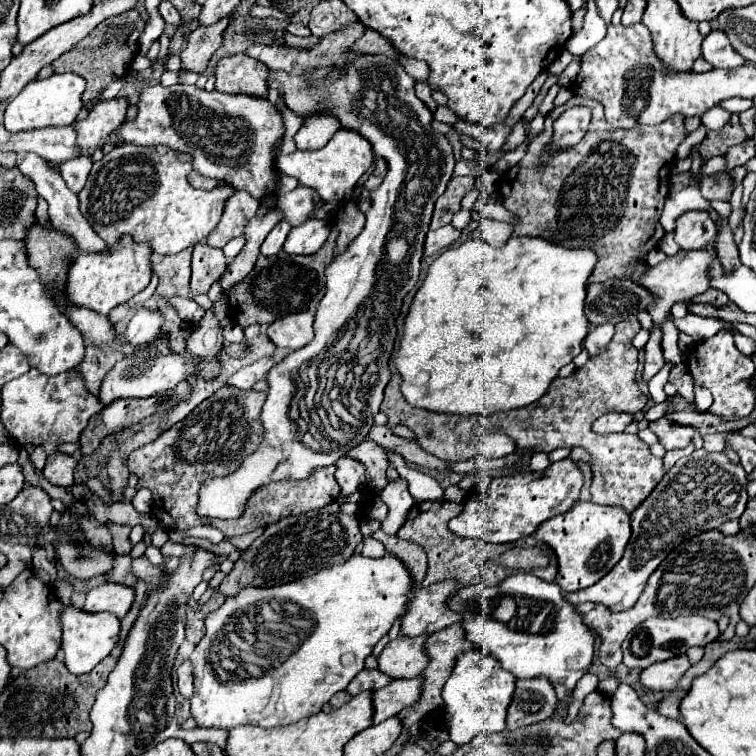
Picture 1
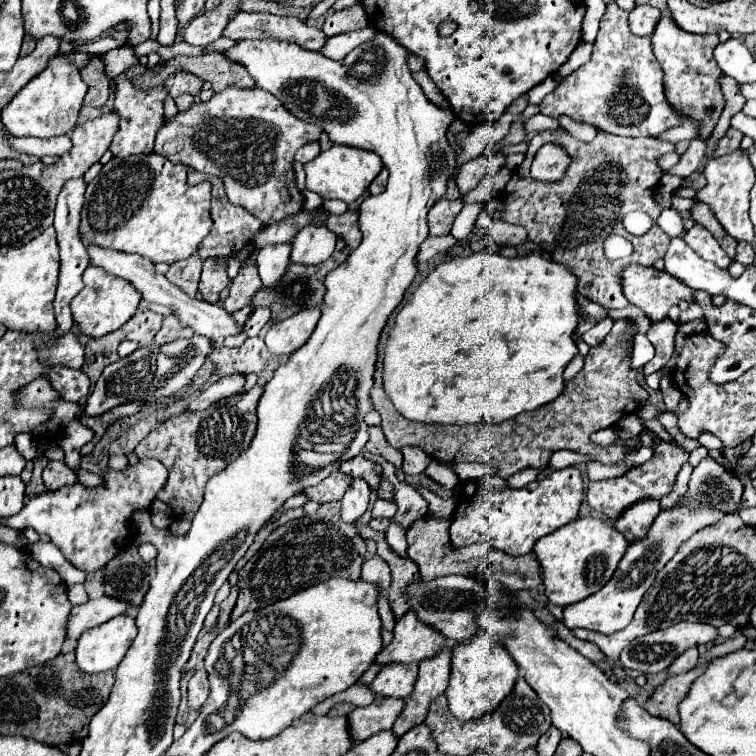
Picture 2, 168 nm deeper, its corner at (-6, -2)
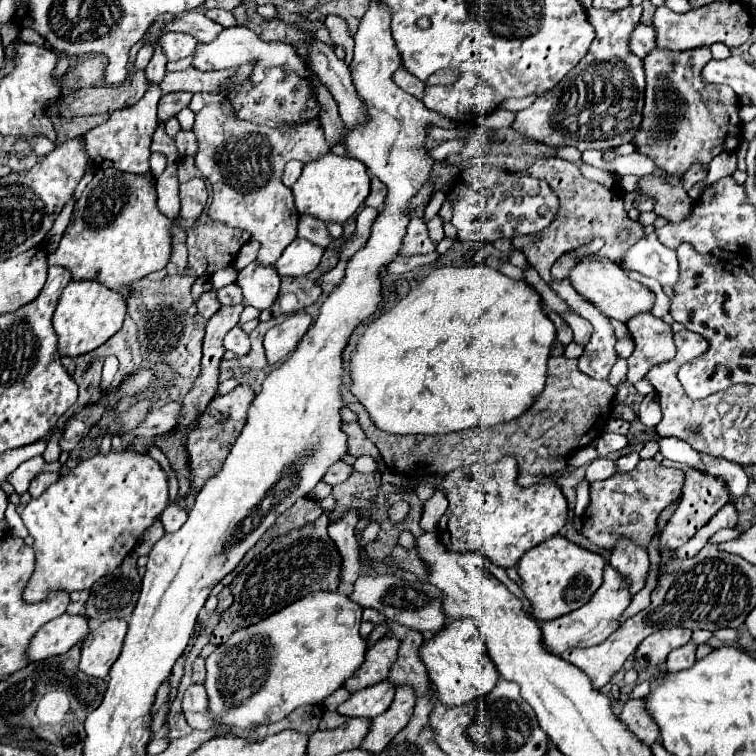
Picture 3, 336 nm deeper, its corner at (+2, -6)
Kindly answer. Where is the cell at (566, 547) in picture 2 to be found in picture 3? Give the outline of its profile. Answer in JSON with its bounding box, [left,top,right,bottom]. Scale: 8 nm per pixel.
[517,535,605,623]

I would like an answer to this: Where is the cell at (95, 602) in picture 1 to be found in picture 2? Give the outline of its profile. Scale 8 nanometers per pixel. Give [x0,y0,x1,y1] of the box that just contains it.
[67,595,133,639]

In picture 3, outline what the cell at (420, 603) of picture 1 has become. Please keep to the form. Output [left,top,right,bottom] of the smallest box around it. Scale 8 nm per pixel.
[343,637,399,693]

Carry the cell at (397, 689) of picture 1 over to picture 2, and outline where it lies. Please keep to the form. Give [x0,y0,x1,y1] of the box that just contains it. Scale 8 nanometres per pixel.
[349,699,403,741]

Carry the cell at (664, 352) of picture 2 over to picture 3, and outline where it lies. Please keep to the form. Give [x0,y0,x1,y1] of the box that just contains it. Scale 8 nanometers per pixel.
[625,313,675,385]

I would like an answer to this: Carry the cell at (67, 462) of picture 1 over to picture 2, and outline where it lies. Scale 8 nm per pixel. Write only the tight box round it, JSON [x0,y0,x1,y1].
[43,461,77,491]

